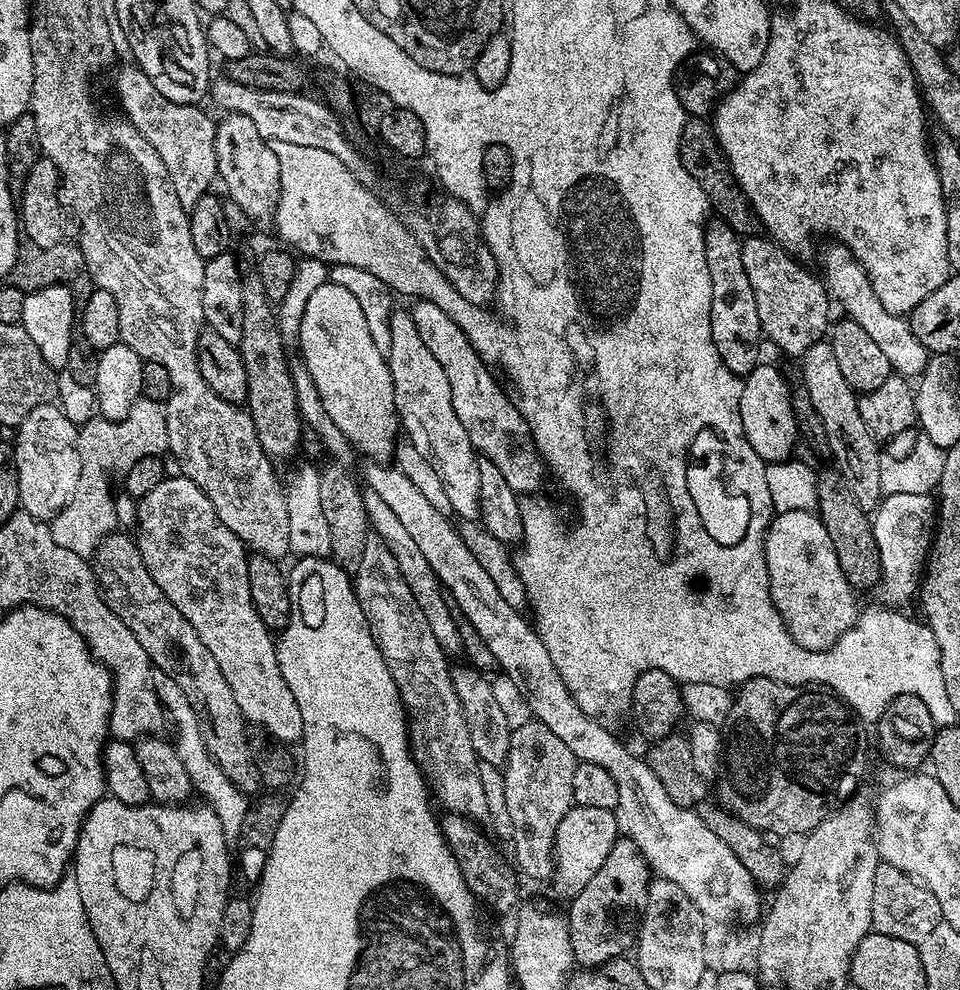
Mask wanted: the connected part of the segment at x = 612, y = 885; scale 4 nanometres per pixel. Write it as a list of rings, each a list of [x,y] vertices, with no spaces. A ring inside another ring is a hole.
[[[617,838],[606,854],[606,862],[598,866],[594,878],[582,886],[580,893],[571,897],[572,905],[566,911],[573,958],[581,969],[595,970],[633,947],[649,883],[650,865],[638,846],[627,838]]]

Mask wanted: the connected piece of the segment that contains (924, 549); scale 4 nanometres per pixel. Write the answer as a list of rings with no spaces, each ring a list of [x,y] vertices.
[[[908,493],[896,495],[896,520],[904,524],[904,540],[884,540],[880,546],[879,603],[884,606],[904,606],[908,599],[917,595],[928,563],[929,545],[936,531],[938,504],[929,494]]]

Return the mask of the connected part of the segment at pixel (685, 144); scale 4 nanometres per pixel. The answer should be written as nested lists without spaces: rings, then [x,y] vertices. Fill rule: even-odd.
[[[685,119],[680,139],[680,161],[686,174],[690,174],[690,178],[694,178],[698,186],[702,186],[711,211],[719,219],[724,220],[726,226],[730,226],[730,230],[734,230],[741,238],[755,236],[761,231],[762,225],[756,217],[756,211],[750,206],[750,202],[744,197],[744,191],[738,186],[722,154],[720,143],[716,141],[716,133],[712,131],[712,125],[707,119]]]

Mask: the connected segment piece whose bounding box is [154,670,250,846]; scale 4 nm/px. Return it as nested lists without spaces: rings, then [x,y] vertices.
[[[159,670],[154,671],[154,686],[171,727],[172,724],[176,727],[174,743],[178,750],[178,758],[182,758],[182,766],[186,766],[186,774],[190,774],[193,789],[197,793],[200,791],[204,795],[205,800],[203,801],[207,807],[212,808],[214,814],[218,814],[218,822],[222,822],[224,841],[230,846],[235,845],[240,838],[242,821],[246,819],[246,810],[250,803],[249,797],[236,788],[234,782],[230,782],[230,778],[226,778],[222,766],[218,766],[218,762],[214,762],[214,758],[206,748],[206,742],[202,740],[200,719],[196,717],[196,711],[190,706],[186,694],[182,694],[182,686],[178,686],[178,682],[174,682],[174,678],[170,678],[165,672]]]

